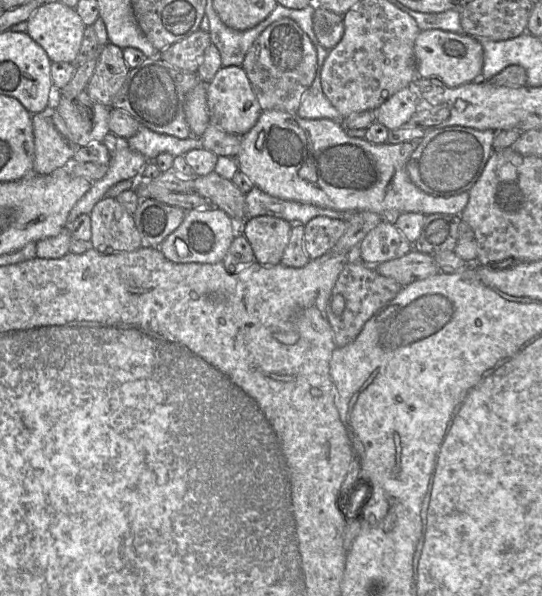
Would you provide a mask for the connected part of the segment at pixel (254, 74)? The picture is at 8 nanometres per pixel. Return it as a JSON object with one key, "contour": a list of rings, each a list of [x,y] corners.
{"contour":[[[281,18],[271,23],[253,42],[242,66],[263,111],[296,113],[303,93],[314,81],[317,52],[310,38],[295,21]]]}

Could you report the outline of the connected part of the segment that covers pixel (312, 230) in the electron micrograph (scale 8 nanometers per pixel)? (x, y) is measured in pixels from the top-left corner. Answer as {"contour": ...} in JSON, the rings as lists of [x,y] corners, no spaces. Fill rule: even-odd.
{"contour":[[[318,216],[304,225],[303,247],[310,260],[332,251],[345,233],[346,223],[340,219]]]}

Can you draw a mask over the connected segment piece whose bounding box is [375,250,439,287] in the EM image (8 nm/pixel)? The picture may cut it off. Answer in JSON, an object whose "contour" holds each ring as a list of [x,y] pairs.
{"contour":[[[415,250],[400,258],[378,264],[375,269],[380,275],[395,280],[402,287],[439,272],[433,256]]]}

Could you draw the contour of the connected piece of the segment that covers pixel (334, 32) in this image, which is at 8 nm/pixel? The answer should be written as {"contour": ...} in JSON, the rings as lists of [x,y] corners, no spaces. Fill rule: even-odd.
{"contour":[[[315,5],[313,30],[320,45],[327,50],[331,50],[343,37],[343,16]]]}

